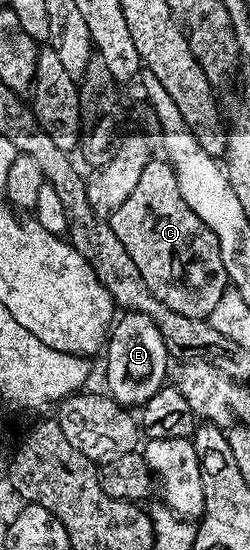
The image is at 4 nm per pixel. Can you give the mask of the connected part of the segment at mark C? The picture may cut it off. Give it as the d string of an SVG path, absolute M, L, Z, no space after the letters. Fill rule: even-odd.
M152 159L147 164L145 171L141 171L141 179L137 179L137 187L133 187L129 199L117 207L109 224L113 235L117 235L125 251L129 251L133 263L137 263L137 271L141 271L145 287L149 287L158 301L186 317L210 318L213 307L217 307L221 295L229 288L225 266L221 261L221 248L213 231L189 209L189 204L181 197L177 175L168 160Z

